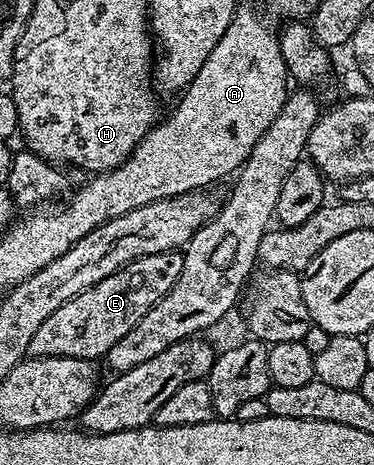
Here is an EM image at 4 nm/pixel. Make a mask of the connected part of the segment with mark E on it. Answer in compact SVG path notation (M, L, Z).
M180 251L157 252L153 256L138 258L122 266L113 276L105 276L93 288L85 288L73 300L61 304L41 328L29 340L28 355L32 358L41 356L69 356L70 358L90 358L92 360L102 359L177 284L177 276L181 276L181 264L183 255Z

